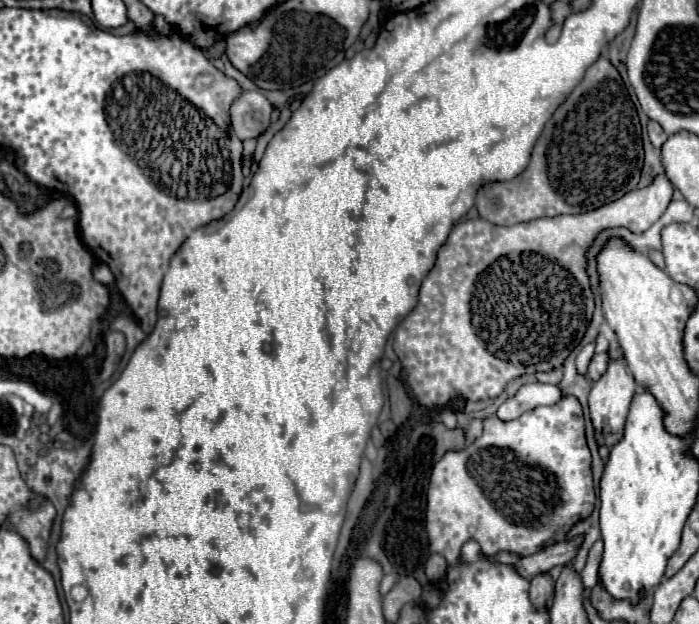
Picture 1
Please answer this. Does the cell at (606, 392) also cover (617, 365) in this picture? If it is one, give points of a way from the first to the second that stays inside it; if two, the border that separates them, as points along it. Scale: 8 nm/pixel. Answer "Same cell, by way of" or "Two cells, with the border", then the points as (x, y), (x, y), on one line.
Same cell, by way of (613, 379)

